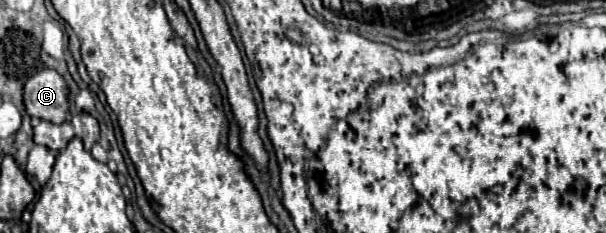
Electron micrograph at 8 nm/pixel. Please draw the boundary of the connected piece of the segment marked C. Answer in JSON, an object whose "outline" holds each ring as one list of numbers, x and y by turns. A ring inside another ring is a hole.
{"outline":[[42,69,24,85,24,105,30,117,40,117,52,123,64,123,68,117,68,85,54,69]]}

